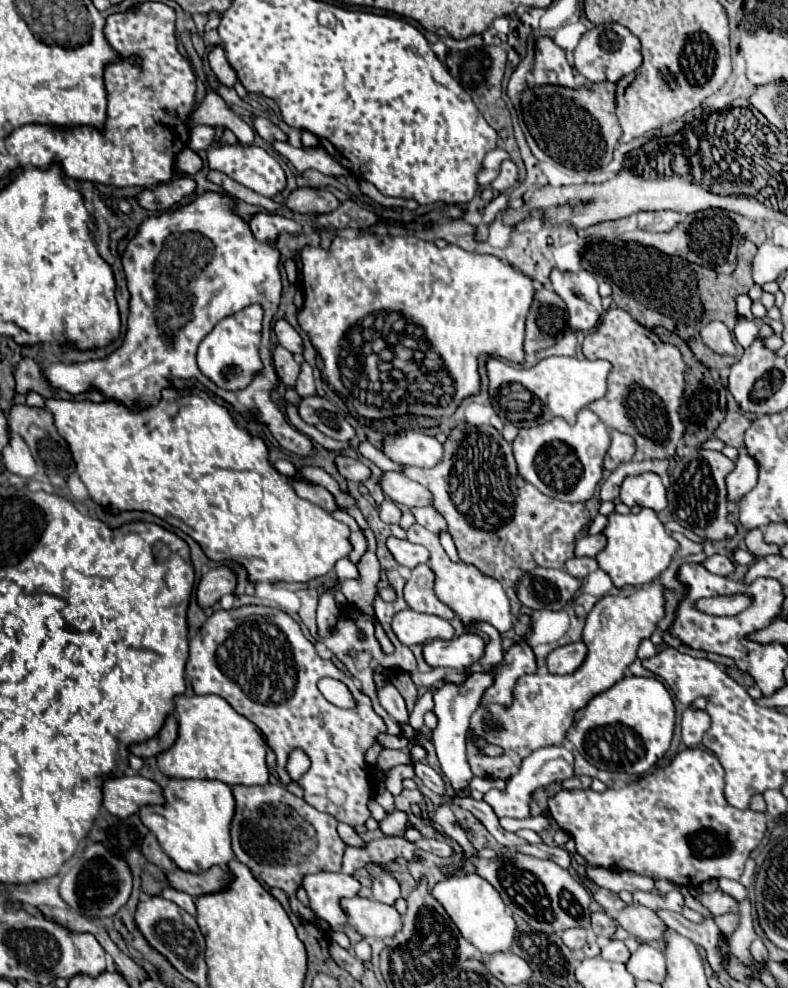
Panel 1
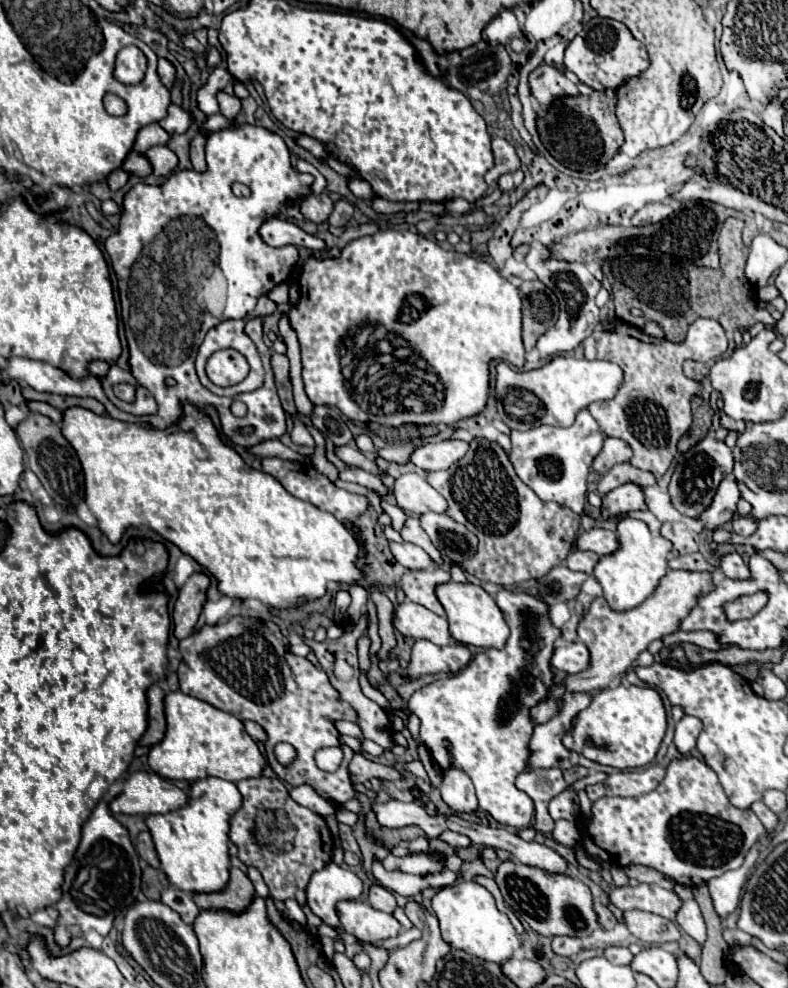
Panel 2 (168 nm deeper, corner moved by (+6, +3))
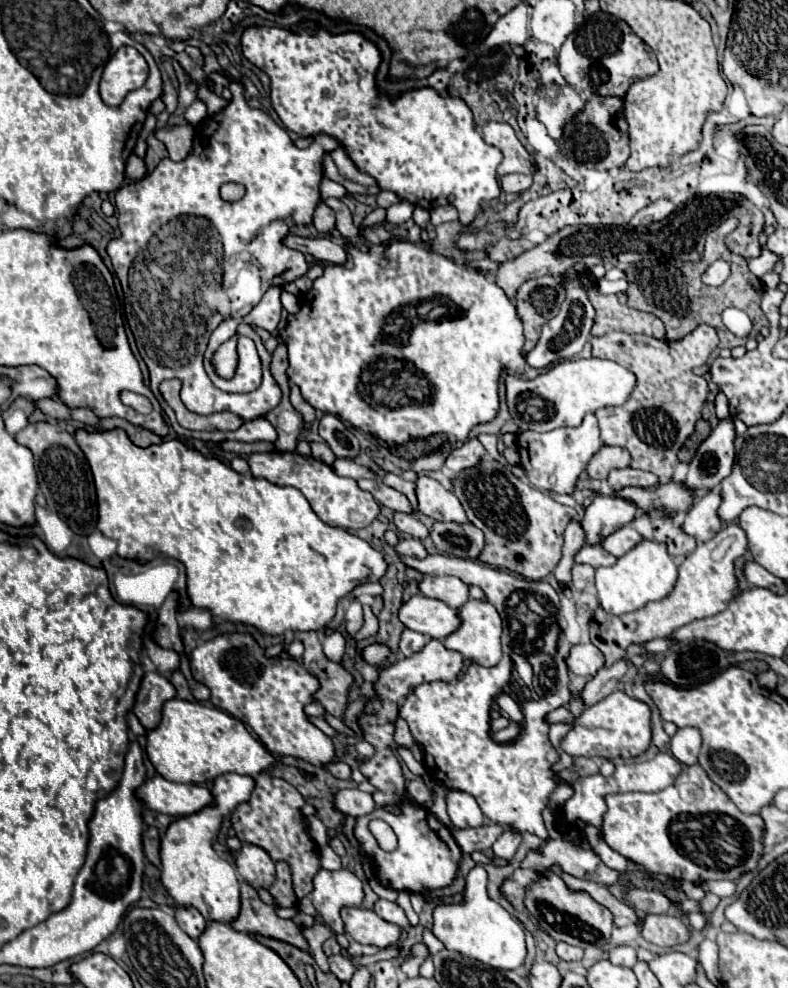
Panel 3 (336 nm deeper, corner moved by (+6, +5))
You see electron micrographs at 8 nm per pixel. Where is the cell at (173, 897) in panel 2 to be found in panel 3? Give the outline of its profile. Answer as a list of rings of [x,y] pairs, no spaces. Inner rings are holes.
[[[176,907],[174,909],[174,917],[176,917],[180,929],[186,935],[190,935],[192,939],[198,939],[206,931],[204,917],[196,909],[192,909],[192,907]]]

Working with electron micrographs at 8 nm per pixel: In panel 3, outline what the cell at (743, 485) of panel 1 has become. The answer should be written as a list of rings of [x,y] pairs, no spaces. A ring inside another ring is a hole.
[[[718,491],[706,493],[686,515],[682,529],[696,541],[710,541],[722,527],[722,521],[718,517],[718,505],[720,505],[720,495]]]

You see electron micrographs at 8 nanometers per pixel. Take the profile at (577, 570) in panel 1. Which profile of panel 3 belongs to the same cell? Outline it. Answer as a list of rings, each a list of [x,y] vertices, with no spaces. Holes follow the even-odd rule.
[[[584,545],[584,549],[580,549],[580,553],[576,555],[576,563],[588,563],[592,567],[608,567],[616,563],[616,557],[604,551],[602,547]]]

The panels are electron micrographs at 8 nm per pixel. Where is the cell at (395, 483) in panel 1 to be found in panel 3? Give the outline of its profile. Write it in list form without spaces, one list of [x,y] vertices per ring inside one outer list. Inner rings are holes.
[[[420,475],[416,481],[416,497],[418,497],[418,511],[428,515],[436,521],[454,521],[454,523],[468,523],[464,507],[460,505],[458,497],[444,489],[438,481],[428,475]]]

